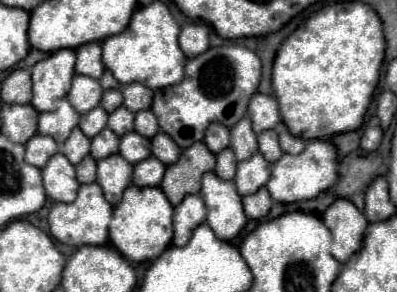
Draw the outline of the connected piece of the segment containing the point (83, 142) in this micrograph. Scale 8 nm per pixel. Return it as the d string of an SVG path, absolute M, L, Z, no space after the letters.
M76 127L68 141L60 147L60 153L66 155L72 165L78 165L90 153L90 139Z

